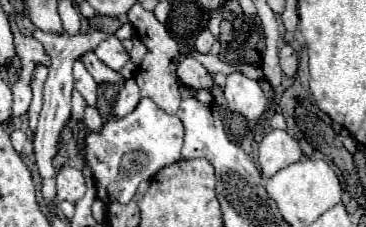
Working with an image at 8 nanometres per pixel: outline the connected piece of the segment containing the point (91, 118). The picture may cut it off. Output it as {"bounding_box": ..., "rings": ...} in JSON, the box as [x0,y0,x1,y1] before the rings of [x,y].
{"bounding_box":[83,106,101,132],"rings":[[[85,106],[83,122],[85,122],[85,126],[87,126],[89,130],[93,130],[93,132],[97,132],[97,130],[101,128],[101,116],[99,116],[99,112],[97,112],[95,106]]]}

